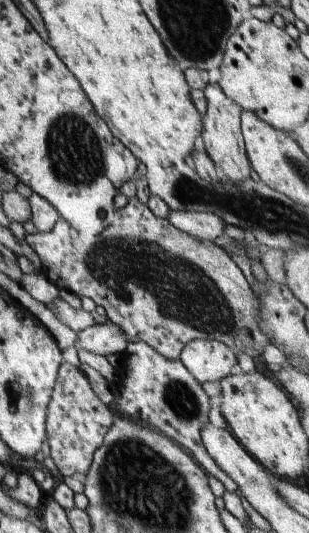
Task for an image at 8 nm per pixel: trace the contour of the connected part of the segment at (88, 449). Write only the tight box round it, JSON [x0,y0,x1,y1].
[46,361,114,476]

